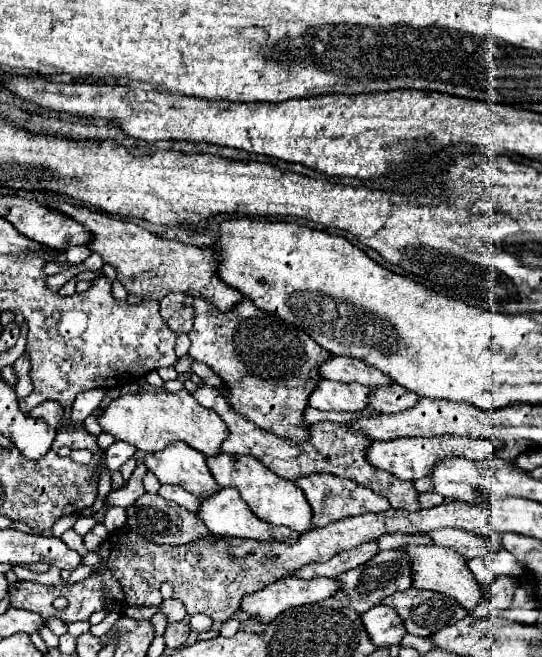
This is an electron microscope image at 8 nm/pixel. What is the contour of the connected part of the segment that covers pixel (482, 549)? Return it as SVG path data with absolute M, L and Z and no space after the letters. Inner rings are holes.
M440 529L440 531L432 531L430 537L434 545L450 547L458 551L464 559L482 557L484 553L494 553L496 549L502 549L500 535L482 537L482 535L474 535L474 533L460 531L460 529Z

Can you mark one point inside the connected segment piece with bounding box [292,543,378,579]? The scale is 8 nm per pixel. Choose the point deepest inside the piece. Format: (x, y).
(347, 560)

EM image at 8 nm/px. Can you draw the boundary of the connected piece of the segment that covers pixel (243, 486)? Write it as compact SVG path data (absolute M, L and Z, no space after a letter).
M220 453L216 457L208 457L206 463L208 463L208 469L214 475L216 483L220 487L238 489L240 497L244 497L244 501L248 503L250 511L256 517L270 521L272 525L282 525L282 527L294 529L298 533L306 533L312 529L312 509L310 509L302 489L296 487L294 481L276 477L272 471L264 469L264 465L260 465L260 461L256 461L254 457L248 457L248 455L224 455L224 453Z

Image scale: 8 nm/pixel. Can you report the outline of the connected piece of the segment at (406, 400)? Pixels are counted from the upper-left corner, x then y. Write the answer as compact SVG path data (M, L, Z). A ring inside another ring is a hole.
M392 383L388 387L376 387L372 389L372 397L370 397L370 407L376 409L378 413L400 413L404 409L410 409L412 405L416 405L420 401L420 397L408 389L402 389L400 385Z

